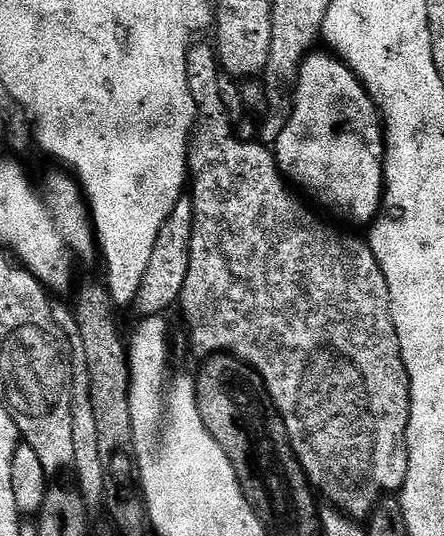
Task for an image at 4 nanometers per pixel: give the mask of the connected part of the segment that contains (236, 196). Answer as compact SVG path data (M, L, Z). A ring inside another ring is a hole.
M211 43L192 44L187 52L187 78L189 91L195 96L197 120L189 142L189 196L195 218L189 249L189 275L185 275L185 287L181 291L177 305L178 308L183 308L183 317L187 320L188 331L191 332L191 345L197 352L203 353L202 355L230 353L246 365L252 365L261 375L271 401L277 407L281 419L285 419L291 446L301 463L303 473L322 500L353 518L366 519L371 516L381 497L398 494L406 486L409 471L407 428L411 414L411 380L403 362L397 331L393 327L389 284L363 237L350 237L347 233L338 233L337 230L330 229L309 206L303 205L302 199L294 193L296 190L279 169L274 152L268 146L266 149L263 145L242 141L235 134L235 129L231 126L231 113L219 94L219 75L221 76L221 68L216 46Z

